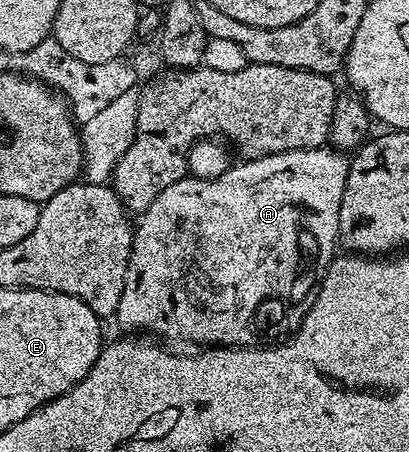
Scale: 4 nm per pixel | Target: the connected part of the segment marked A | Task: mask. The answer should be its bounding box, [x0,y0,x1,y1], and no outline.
[116,146,351,348]

